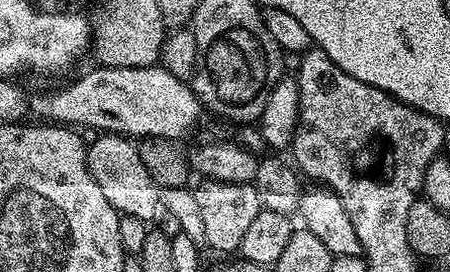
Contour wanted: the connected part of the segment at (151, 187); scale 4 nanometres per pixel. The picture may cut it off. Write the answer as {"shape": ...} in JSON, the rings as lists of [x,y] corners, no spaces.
{"shape":[[[102,133],[98,139],[89,140],[86,148],[86,164],[96,181],[100,185],[108,205],[117,209],[119,216],[131,215],[145,221],[152,221],[160,215],[162,197],[157,181],[148,173],[144,161],[140,161],[138,143],[133,138],[113,133]]]}

